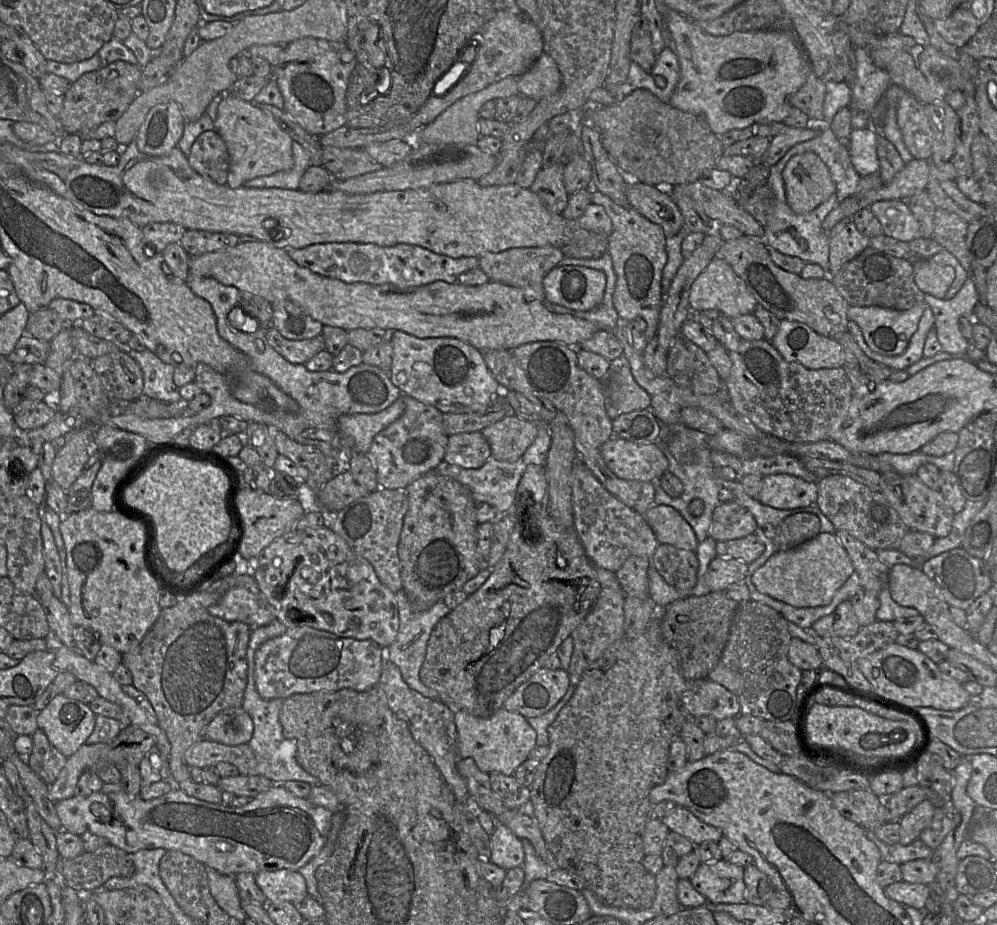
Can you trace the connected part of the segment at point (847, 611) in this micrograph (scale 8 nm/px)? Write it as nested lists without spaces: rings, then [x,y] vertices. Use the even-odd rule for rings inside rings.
[[[851,600],[841,602],[834,612],[812,625],[812,630],[822,638],[850,638],[855,636],[860,628]]]

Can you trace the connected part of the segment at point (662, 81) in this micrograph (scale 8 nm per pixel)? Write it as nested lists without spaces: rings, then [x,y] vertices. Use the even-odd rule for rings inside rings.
[[[665,47],[656,56],[649,71],[632,61],[627,79],[615,90],[614,97],[619,101],[636,89],[645,89],[660,101],[668,103],[679,82],[679,74],[680,67],[676,53]]]

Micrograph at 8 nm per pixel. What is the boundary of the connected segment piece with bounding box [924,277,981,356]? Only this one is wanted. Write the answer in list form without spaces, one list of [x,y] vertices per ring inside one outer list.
[[[969,277],[950,299],[924,294],[925,302],[934,314],[934,329],[942,350],[956,356],[966,356],[969,342],[960,330],[959,320],[961,317],[974,319],[974,308],[981,302],[972,277]]]

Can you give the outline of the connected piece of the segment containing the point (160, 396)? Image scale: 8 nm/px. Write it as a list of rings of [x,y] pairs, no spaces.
[[[127,348],[127,353],[137,361],[143,372],[143,396],[163,402],[183,403],[182,397],[179,393],[179,387],[177,387],[173,380],[174,366],[162,361],[156,354],[147,348],[143,351]]]

